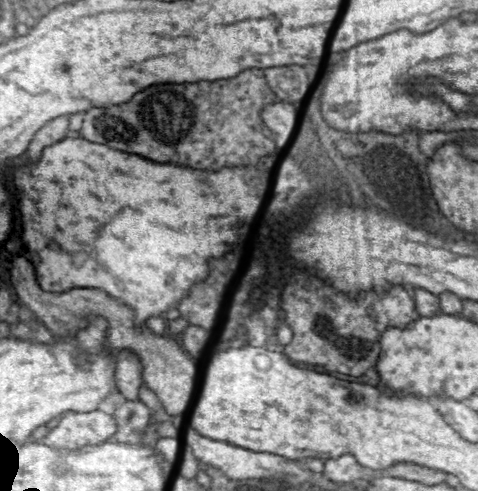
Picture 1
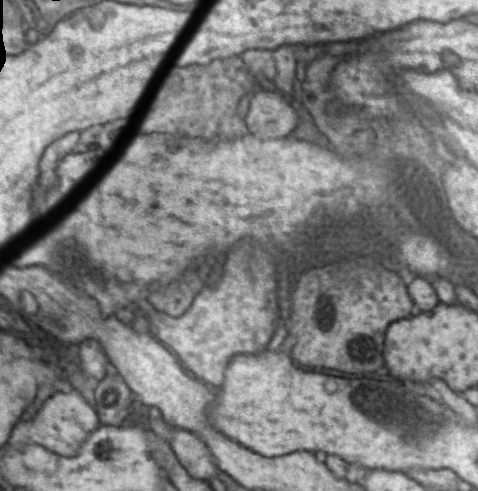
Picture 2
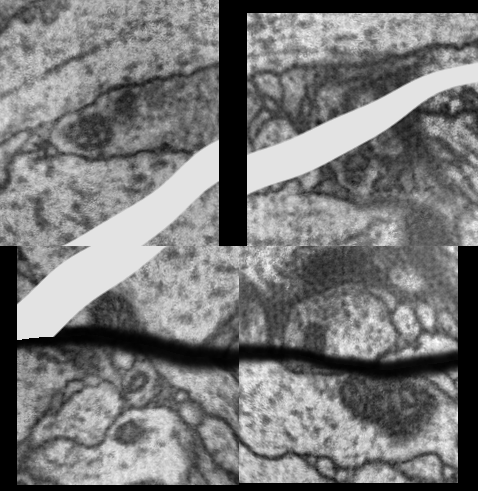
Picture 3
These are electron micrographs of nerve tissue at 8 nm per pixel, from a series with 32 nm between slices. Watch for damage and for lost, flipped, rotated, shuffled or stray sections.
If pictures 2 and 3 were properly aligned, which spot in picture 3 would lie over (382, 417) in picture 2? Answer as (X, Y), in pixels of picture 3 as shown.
(370, 408)

